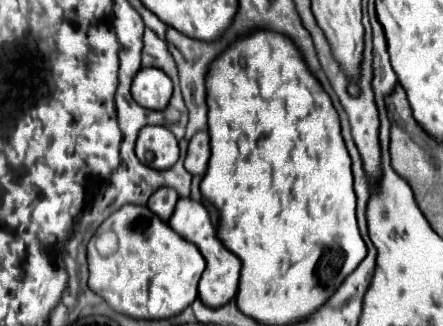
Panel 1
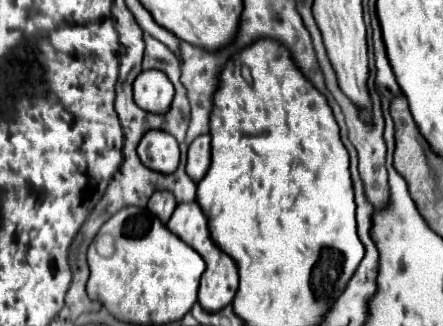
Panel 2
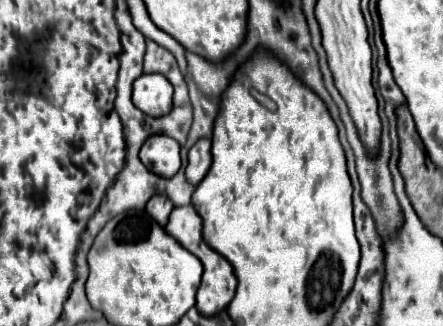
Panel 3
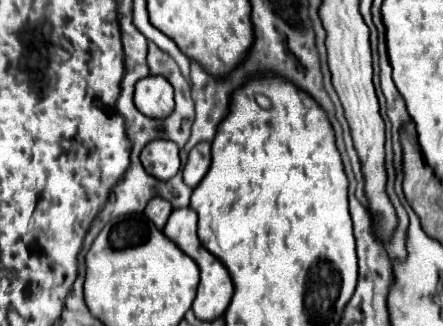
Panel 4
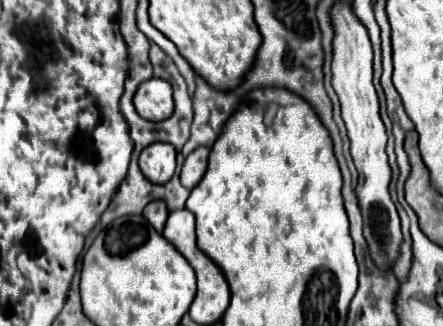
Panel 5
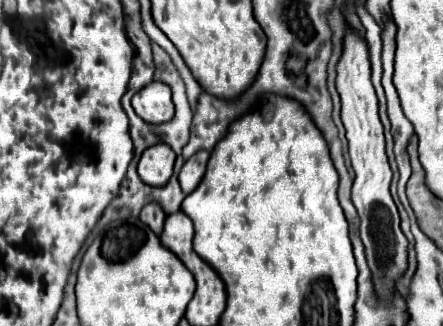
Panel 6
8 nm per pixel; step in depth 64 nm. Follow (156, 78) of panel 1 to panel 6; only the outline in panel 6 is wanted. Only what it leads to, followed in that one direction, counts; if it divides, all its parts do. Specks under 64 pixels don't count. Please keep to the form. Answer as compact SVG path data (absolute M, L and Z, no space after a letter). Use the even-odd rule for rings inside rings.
M156 80L146 84L140 92L134 94L132 106L136 114L148 124L162 124L162 122L172 120L174 116L170 86Z

